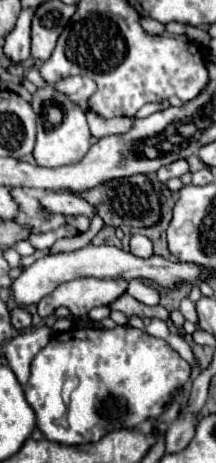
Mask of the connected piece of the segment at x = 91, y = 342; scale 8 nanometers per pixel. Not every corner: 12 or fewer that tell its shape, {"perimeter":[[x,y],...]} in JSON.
{"perimeter":[[133,326],[55,336],[23,386],[47,440],[62,390],[99,388],[93,442],[157,418],[189,364]]}

